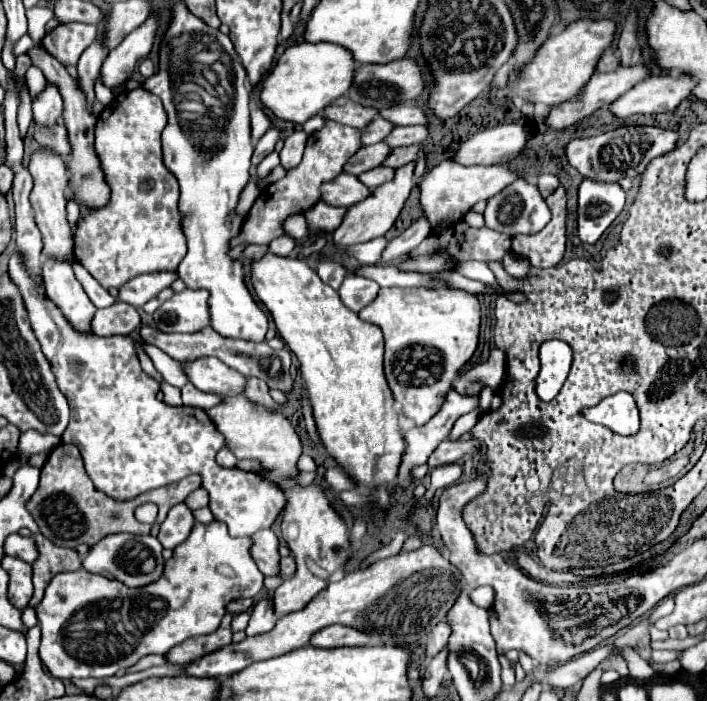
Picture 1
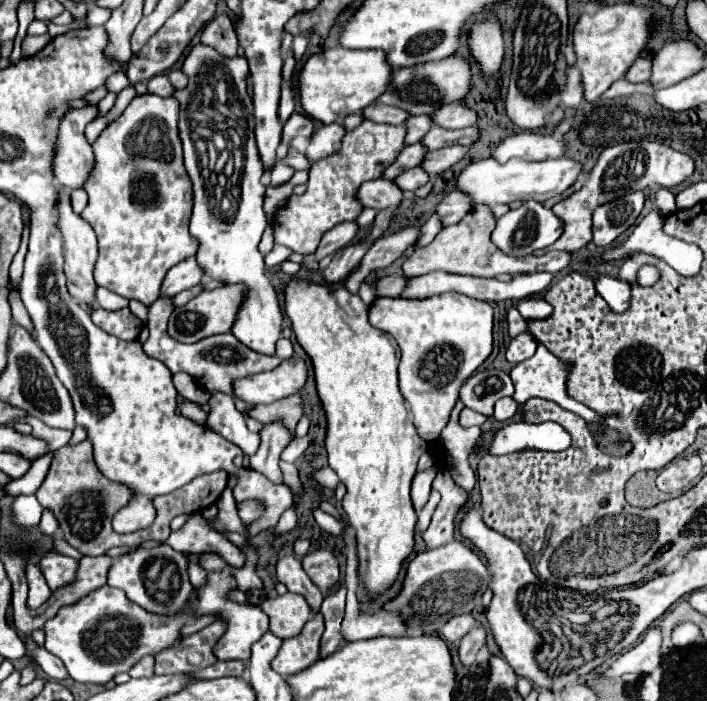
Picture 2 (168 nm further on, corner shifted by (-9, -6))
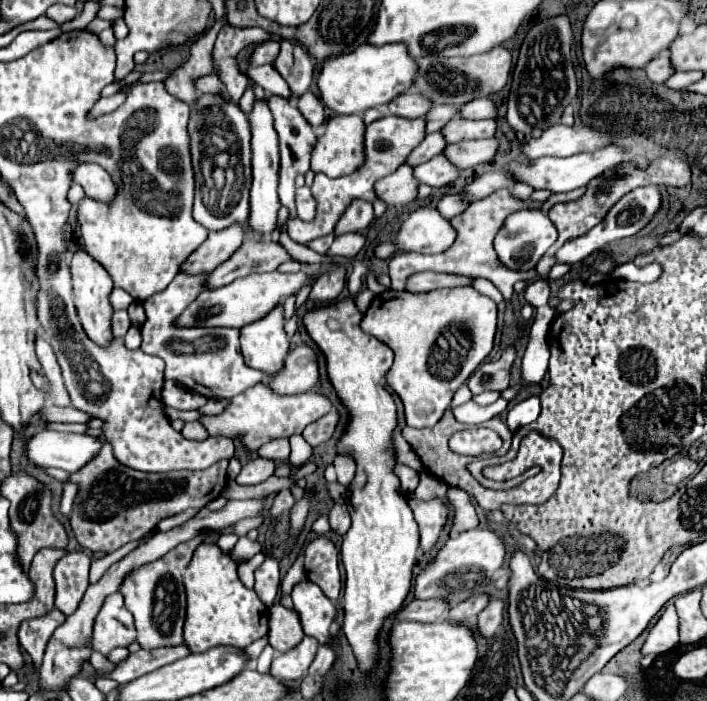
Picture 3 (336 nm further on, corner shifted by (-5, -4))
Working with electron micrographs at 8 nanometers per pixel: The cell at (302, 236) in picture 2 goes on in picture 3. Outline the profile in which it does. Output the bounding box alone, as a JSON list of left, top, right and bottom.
[287,115,425,245]

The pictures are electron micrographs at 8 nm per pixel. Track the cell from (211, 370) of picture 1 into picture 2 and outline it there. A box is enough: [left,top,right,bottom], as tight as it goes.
[235,355,307,405]

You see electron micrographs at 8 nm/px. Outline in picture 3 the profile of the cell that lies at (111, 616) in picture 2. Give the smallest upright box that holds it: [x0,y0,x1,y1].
[91,593,135,657]

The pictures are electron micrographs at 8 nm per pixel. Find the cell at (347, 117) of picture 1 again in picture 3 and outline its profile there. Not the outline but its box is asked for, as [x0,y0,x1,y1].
[387,91,431,119]

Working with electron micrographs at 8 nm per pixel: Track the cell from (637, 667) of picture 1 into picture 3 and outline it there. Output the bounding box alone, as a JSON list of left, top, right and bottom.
[641,605,679,655]

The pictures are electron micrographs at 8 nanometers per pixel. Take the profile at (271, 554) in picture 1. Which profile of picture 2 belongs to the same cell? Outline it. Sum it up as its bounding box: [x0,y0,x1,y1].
[277,555,323,615]

